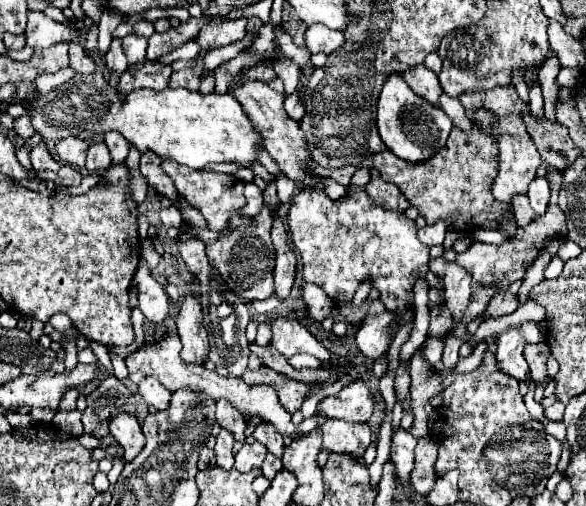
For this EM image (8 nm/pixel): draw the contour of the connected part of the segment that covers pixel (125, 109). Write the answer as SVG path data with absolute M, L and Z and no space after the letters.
M101 73L93 75L75 75L69 81L65 81L61 87L49 91L49 93L35 93L25 101L27 109L31 111L31 125L41 135L43 141L59 143L67 137L77 137L83 131L89 131L93 135L105 135L109 131L121 133L127 143L131 143L141 155L145 151L153 151L163 159L177 161L179 165L187 165L191 169L203 169L207 163L223 163L223 161L241 161L251 163L255 161L255 147L263 147L261 137L253 131L249 117L241 111L241 105L233 99L233 95L201 95L199 91L189 89L163 89L163 91L151 91L151 89L135 89L129 95L119 95L117 87L111 87L109 81Z

